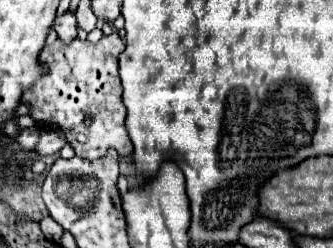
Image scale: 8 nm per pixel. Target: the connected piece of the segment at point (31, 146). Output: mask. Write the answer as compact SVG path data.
M25 128L25 130L17 136L17 142L19 142L19 146L21 146L23 150L27 150L27 152L35 150L35 146L37 146L37 142L39 142L39 128Z

